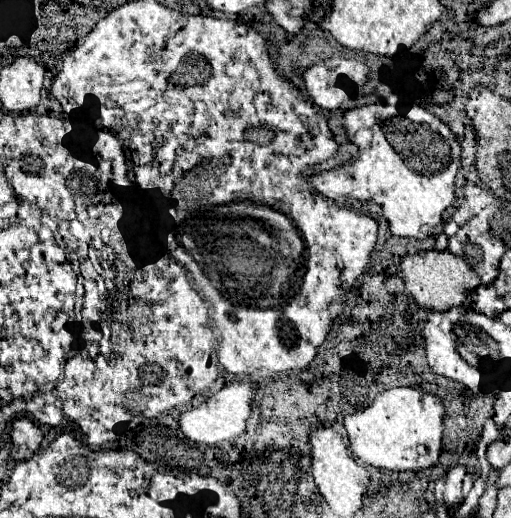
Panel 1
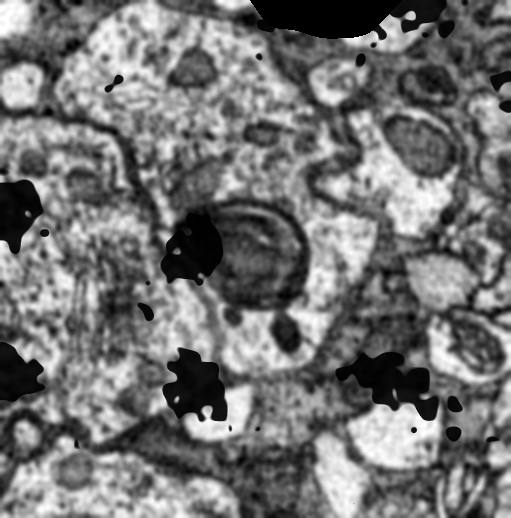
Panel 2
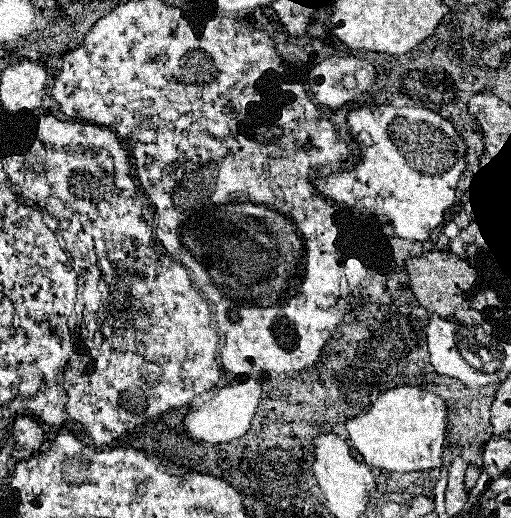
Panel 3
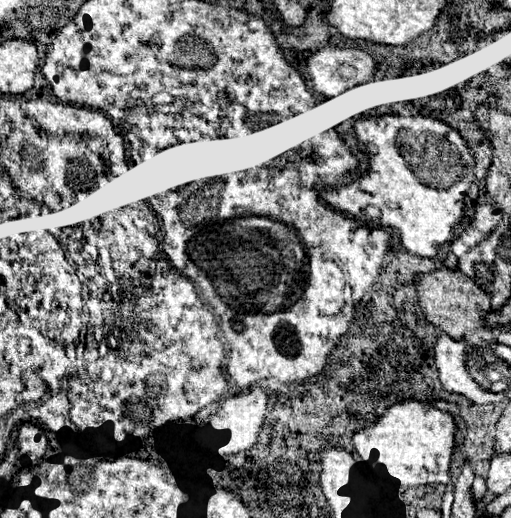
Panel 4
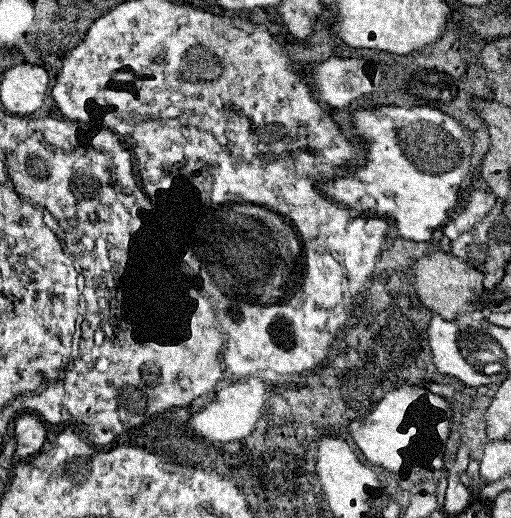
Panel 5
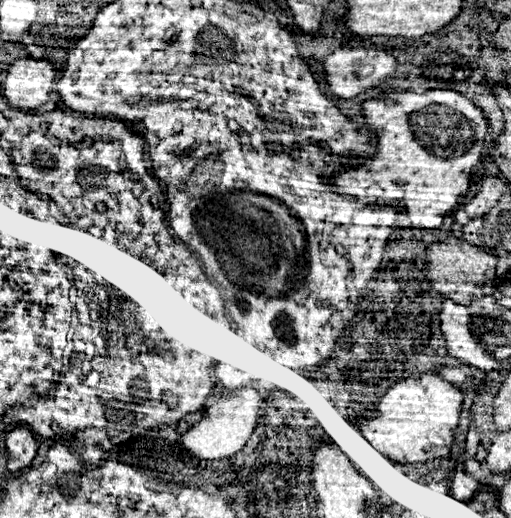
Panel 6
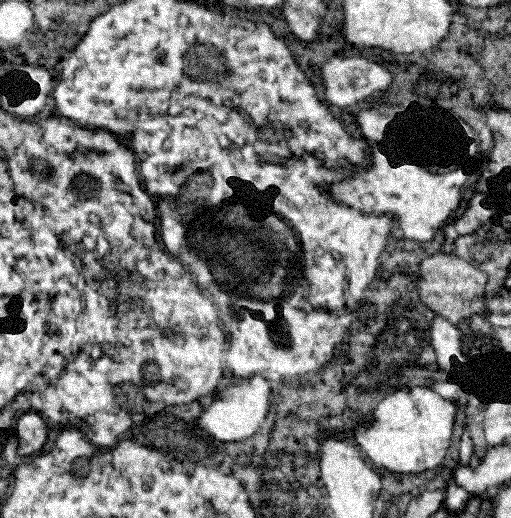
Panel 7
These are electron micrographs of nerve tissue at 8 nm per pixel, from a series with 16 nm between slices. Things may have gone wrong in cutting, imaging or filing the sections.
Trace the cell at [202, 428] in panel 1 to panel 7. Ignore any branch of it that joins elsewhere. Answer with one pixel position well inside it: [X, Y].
[237, 416]

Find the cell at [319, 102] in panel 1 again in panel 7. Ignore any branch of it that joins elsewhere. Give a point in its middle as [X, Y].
[346, 81]

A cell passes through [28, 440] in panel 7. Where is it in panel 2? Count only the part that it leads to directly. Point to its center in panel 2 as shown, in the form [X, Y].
[27, 437]

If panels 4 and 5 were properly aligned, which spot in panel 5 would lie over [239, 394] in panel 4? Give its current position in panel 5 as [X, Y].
[235, 383]

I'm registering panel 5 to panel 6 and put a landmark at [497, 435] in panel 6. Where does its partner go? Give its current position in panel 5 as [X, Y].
[489, 447]

